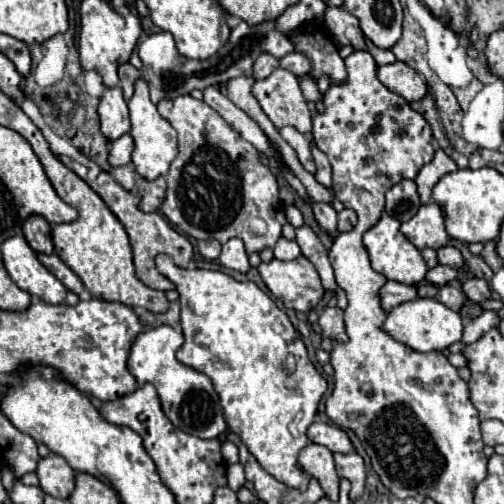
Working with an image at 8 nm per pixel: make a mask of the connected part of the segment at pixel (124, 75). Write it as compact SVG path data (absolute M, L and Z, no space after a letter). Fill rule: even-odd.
M126 62L118 68L118 76L120 76L120 88L124 90L124 98L128 102L132 98L132 92L134 92L134 82L140 78L140 74L132 64Z

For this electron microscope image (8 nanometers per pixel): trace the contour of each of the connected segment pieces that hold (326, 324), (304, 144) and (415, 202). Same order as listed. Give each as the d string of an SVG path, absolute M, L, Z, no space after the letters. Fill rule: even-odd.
M334 306L334 308L324 308L324 312L320 314L318 324L320 324L320 328L322 328L322 336L324 336L324 338L348 342L346 330L344 330L344 312L342 312L338 306Z
M282 128L280 134L282 134L282 138L284 138L284 140L286 140L294 150L296 150L298 160L302 162L302 166L304 166L310 174L314 174L316 164L314 164L314 158L312 158L312 154L310 154L308 138L306 138L304 134L300 134L298 130L294 130L294 128Z
M402 180L386 192L386 212L398 222L410 220L420 208L420 198L414 180Z

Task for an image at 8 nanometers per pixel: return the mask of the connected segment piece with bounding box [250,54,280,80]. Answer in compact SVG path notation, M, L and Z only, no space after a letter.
M260 54L254 62L254 70L252 70L252 78L258 80L258 78L266 78L274 68L278 68L278 60L276 58L268 58L268 54Z

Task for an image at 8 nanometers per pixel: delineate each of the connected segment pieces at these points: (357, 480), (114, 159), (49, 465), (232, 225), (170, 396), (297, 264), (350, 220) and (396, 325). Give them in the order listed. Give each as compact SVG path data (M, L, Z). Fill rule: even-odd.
M352 452L352 454L334 454L334 464L336 464L338 476L350 480L350 484L352 484L350 500L354 502L364 492L364 482L366 482L364 460L356 452Z
M124 134L122 138L114 140L110 144L110 154L108 154L108 162L110 166L126 166L130 164L130 156L132 156L132 150L134 150L134 140L130 134Z
M58 454L42 458L40 464L38 464L36 474L40 478L40 488L54 498L64 498L66 500L74 492L76 472Z
M192 96L162 100L158 112L178 132L180 148L166 174L168 190L160 212L182 234L196 240L214 238L224 244L230 238L240 238L248 254L272 248L282 236L286 216L278 198L278 182L268 166L262 164L262 154L242 140L204 100ZM254 220L266 224L266 230L252 228Z
M156 326L140 332L128 356L128 370L140 386L152 384L158 390L162 410L176 428L198 438L218 438L226 432L226 420L222 414L218 394L214 392L208 376L176 360L176 350L182 346L182 342L182 332L174 330L172 326Z
M304 256L290 262L262 262L258 266L258 272L268 290L278 300L282 300L286 308L292 308L296 312L310 312L324 296L320 276Z
M344 208L342 212L338 212L338 232L348 232L348 230L352 230L352 228L356 226L356 222L358 222L358 218L356 218L354 210Z
M416 298L410 302L402 302L402 306L390 310L382 324L382 330L390 334L394 340L414 348L416 352L440 352L462 338L462 318L458 312L446 308L444 304L432 298Z

